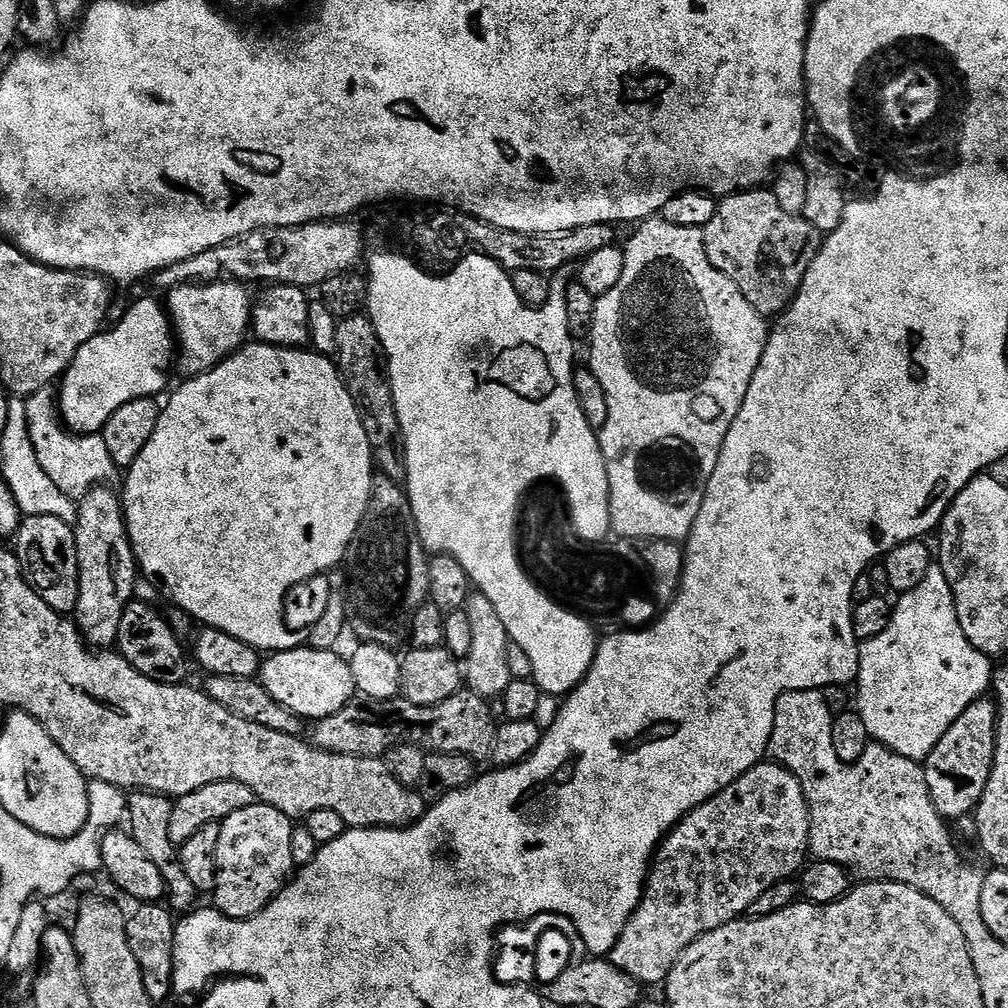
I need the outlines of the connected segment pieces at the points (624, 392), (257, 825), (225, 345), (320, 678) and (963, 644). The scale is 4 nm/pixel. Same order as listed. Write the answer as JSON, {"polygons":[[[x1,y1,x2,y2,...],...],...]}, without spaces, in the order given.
{"polygons":[[[649,218,643,221,637,228,640,229,629,238,628,244,625,243,623,245,626,270,622,270,622,278,618,281,618,286,614,286,614,290,610,290,605,296,597,299,594,326,592,327,590,337,592,345,588,348,588,360,586,360,586,364,587,367,592,369,594,378,598,378,598,382,602,382,602,390,606,390,606,406,610,406,610,415,606,417,606,426,599,429,598,439,600,441,600,449,604,455,604,465,608,468,608,501,610,502,610,518,612,519,611,531,613,533,617,532,615,534,617,537,624,537,626,539,674,540,684,542,687,541,688,535,692,532,694,522,698,518,698,510,702,510,704,486,710,482,710,474,714,474,714,466,718,466,718,454,722,454,722,442,726,442,726,434,730,434,730,426,734,422,734,418,738,418,738,410,742,410,742,402,746,402,746,390,750,390,750,378,754,378,754,370,758,370,758,362,762,362,762,354,766,350,770,324,765,317,758,314,758,310,754,310,754,306,750,306,750,302,746,302,742,290,738,290,736,283,730,278,726,278,726,274,719,272,710,262,710,258,706,258,704,233,701,229,674,226,674,222,666,222,662,218]],[[257,802,230,814,219,826,214,907,235,920,257,916,293,875,294,854,290,854,293,817]],[[223,278,215,280,212,284,183,284,177,288,171,289,167,293,168,300,166,299,166,311,172,322,172,330,174,333,175,343,178,345,178,368,185,373,185,377,191,378,193,376,201,376,203,372,209,372,214,366,218,366,227,358,232,355,233,352,243,348,246,341,250,336,250,329,252,326,252,309,254,307,254,296,253,293,248,293,249,285,247,283,238,280,225,280]],[[295,646,285,652,271,653,263,661,260,669,259,681,266,686,276,702,289,708,294,714,304,717,305,721,315,722,326,718,330,714,338,714,342,706,346,706,357,695,352,665,347,659,339,656,339,651,323,652,311,646]],[[933,566,914,590,895,601,890,626,878,638,861,643,854,708,875,743,923,762,938,746,942,734,958,722,962,710,989,691,993,675,993,661,962,634,946,574]]]}

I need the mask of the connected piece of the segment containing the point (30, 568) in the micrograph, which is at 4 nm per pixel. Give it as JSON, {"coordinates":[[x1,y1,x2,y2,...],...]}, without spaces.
{"coordinates":[[24,516,14,535,14,551,32,589,56,612,72,614,78,602,78,550,73,525,53,516]]}

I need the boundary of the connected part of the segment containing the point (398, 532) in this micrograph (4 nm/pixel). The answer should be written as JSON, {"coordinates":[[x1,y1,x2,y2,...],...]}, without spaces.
{"coordinates":[[383,474,373,475,370,486,368,509,362,518,360,528,350,549,352,560,352,581,348,584,346,599,348,601,348,623,351,631,360,635,366,644,381,644,387,648,399,649,399,644,407,645,409,632,416,611,429,599,430,590,429,549,425,548,418,534,412,503,408,501,407,491,397,481]]}

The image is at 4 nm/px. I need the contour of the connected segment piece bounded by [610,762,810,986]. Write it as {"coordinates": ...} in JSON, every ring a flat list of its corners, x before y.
{"coordinates":[[761,762,755,764,749,772,739,776,736,783,726,786,726,790,722,790,717,796,711,796,706,802,702,802,702,806,698,806,693,812,683,816,676,823,676,827,664,837,660,847,656,849,655,856,650,861,648,879,644,882,644,897,641,898,640,905,636,907,636,912,630,918,630,922,626,922,626,930,622,930,618,942,612,947,610,959,613,966,626,974,630,974,630,978,634,978,642,986,648,986,648,984,663,985,667,981,670,970,674,970,674,966,679,962,681,954,694,941,702,938,702,934,718,930,718,926,726,926,731,920,741,919,745,913,752,909,754,902,758,902,758,898,762,898,762,894,766,894,766,890,770,890,770,886,783,880,793,879,805,867,806,859,804,860,804,856,809,855,809,838,810,814,808,813,806,794,802,790,802,782,798,782,798,778,789,768,784,768,778,763]]}

